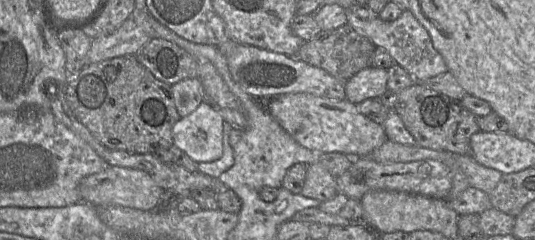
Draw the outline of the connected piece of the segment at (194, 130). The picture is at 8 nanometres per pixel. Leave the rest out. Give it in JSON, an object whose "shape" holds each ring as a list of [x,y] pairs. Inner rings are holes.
{"shape":[[[204,101],[173,126],[174,145],[197,163],[216,161],[223,155],[223,125],[219,110]]]}

